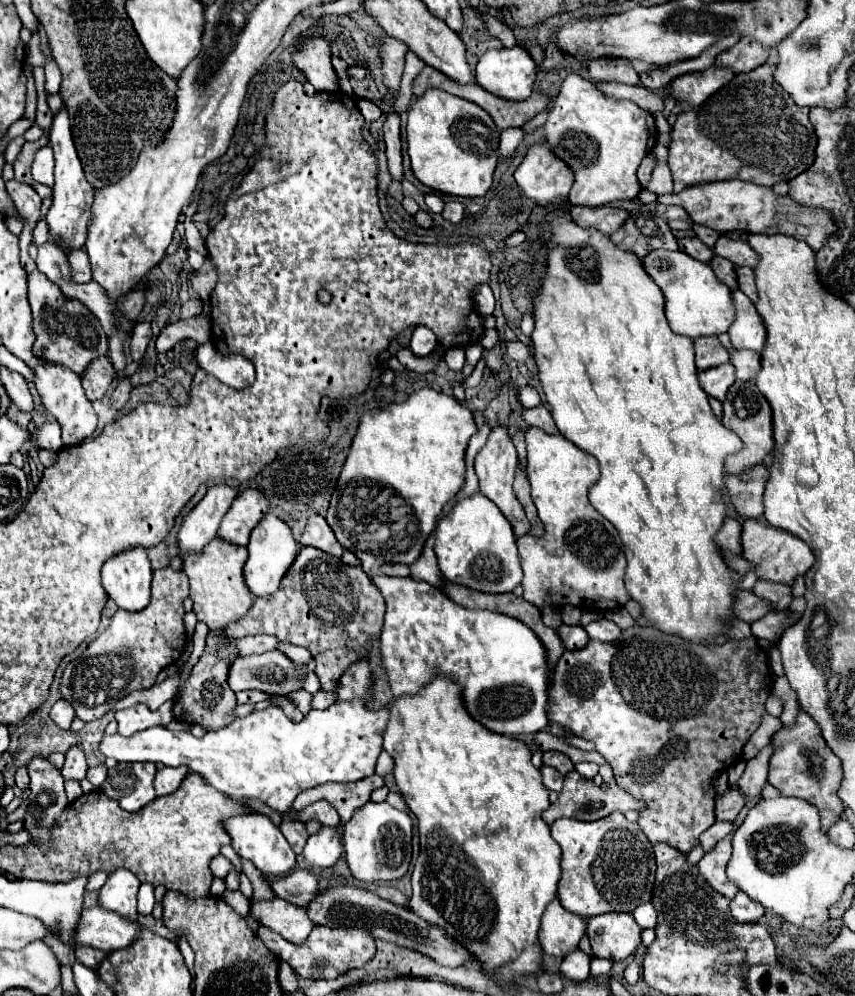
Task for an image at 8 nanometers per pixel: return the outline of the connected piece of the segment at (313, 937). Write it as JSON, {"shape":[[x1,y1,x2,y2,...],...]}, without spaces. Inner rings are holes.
{"shape":[[258,927,258,937,262,939,262,943,274,951,282,961,290,963,290,967,302,975,302,977,312,977,312,979,334,979,340,973,354,969,354,967,362,967,364,963,368,963,374,953,374,939,370,937,370,933,366,933,364,929,330,929,330,927,314,927,314,931,310,933,306,945,294,945,286,939,282,939,278,933,274,933,268,927]]}

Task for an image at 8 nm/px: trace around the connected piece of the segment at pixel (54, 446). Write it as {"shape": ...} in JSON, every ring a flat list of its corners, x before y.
{"shape":[[46,423,46,425,38,431,38,447,40,447,40,449,48,449,48,451,58,451,58,449,62,447,58,423]]}

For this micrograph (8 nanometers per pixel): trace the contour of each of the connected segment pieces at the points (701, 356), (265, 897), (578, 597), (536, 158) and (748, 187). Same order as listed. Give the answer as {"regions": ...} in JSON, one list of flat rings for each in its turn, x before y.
{"regions":[[[698,337,698,339,694,339,694,353,696,353,696,367,700,371,730,361,728,351,722,347,718,337]],[[242,861,242,865,244,865,244,873,248,875,253,887,250,901,270,901,276,897,270,889,270,883,264,879,264,875,250,861]],[[530,427,526,431,526,449,528,449,528,481,532,485,532,499,534,499,534,505,538,509,538,517,540,521,544,523,544,537,542,539,536,539,536,537,526,534,517,539,518,555,520,555,520,561,522,561,522,571,524,571,524,579,522,579,522,587,524,587,524,599,530,601,532,605,536,607,544,607,544,605,574,605,582,611,612,611,612,609,620,609,624,607,624,603,630,599,626,589,624,589,624,567,626,567,626,559,624,559,624,551,622,551,622,543,620,543,620,537,616,533,616,529,610,525,610,521,606,521,588,501,588,487,598,481,598,461,596,457,590,453,584,453,580,447,574,447,572,441,568,441,566,437,562,437,560,433,544,433,542,429,538,427]],[[532,145,528,149,524,161,514,173,514,179,526,197,538,205,548,205,566,197,574,183,570,169,566,169,566,165,546,149,546,145]],[[714,181,714,183,698,183,682,189,682,193,660,197,660,203,674,203,688,211,694,223,706,225,718,233,746,231,746,233,784,233,792,235,798,241,808,243,814,251,822,247,822,241,834,231,834,221,826,211,802,209,788,201,788,197,778,197,770,187,760,187,744,181]]]}

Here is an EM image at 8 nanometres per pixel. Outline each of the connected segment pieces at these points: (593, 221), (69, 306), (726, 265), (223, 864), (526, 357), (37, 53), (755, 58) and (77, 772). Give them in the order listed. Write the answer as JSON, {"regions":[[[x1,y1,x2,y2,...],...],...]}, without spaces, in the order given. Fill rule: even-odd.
{"regions":[[[572,207,570,215,580,227,596,229,596,231,600,231,604,235,614,233,628,219,628,211,616,209,616,207,598,207,598,209]],[[38,269,28,275,28,301,32,307,32,329,36,335,32,353,38,359,62,365,76,375,82,375,94,359,106,355,108,339,102,331,102,325,98,325,98,319,86,307,78,305,78,301,66,301,58,285,48,281]],[[714,257,714,259,710,261,710,267,714,269,716,277,718,277,722,283,726,283,732,291,738,289,738,283,736,283,736,267,734,267,730,261,726,261,724,257]],[[214,859,214,861,212,861,214,877,224,879,230,869,232,869,232,865,230,865,230,861,226,861,226,859]],[[508,341,506,343,506,353,516,361,516,363,528,363,530,359,532,359,532,351,524,345,524,343,520,343,520,341]],[[36,31,32,33,32,39,30,39,30,65,42,65,42,57,44,53,40,51,40,35]],[[738,41,734,47,722,51,714,65,716,67,728,67,734,73,748,73,756,67,760,67,762,63,766,63,770,51,762,49,762,45,758,45,756,41]],[[74,745,68,753,66,753,66,763,62,767,62,777,64,781,82,781,86,777,86,759,84,759,84,753]]]}

